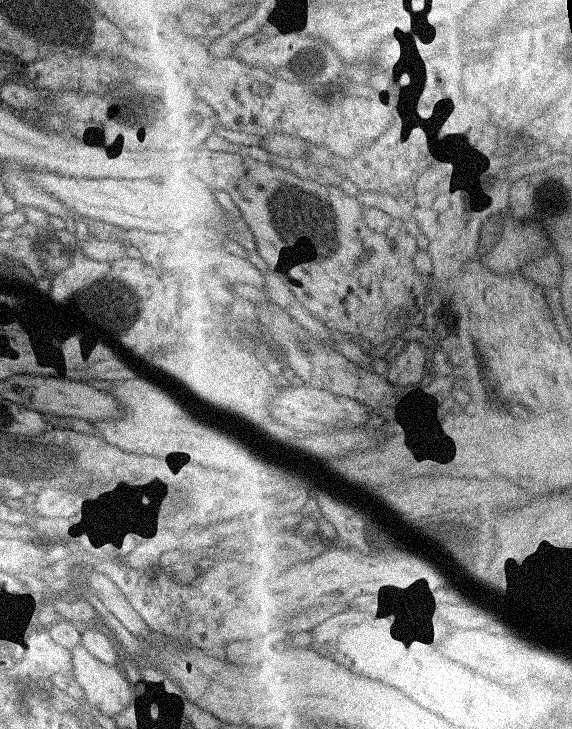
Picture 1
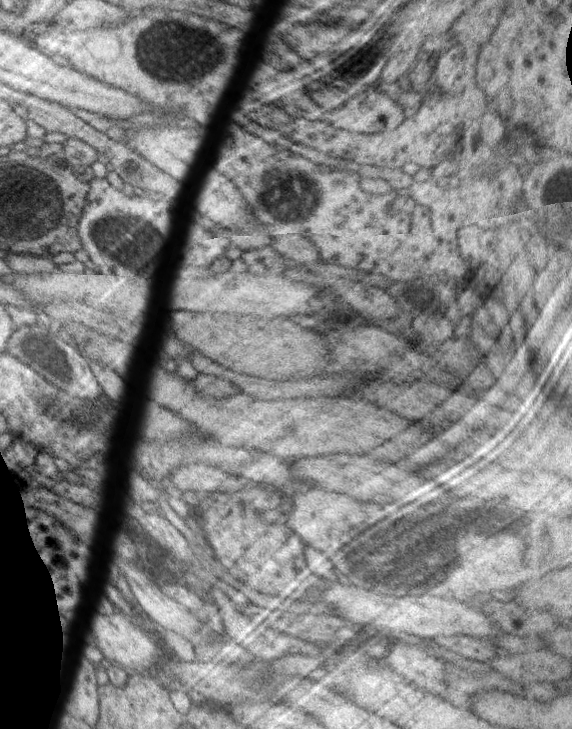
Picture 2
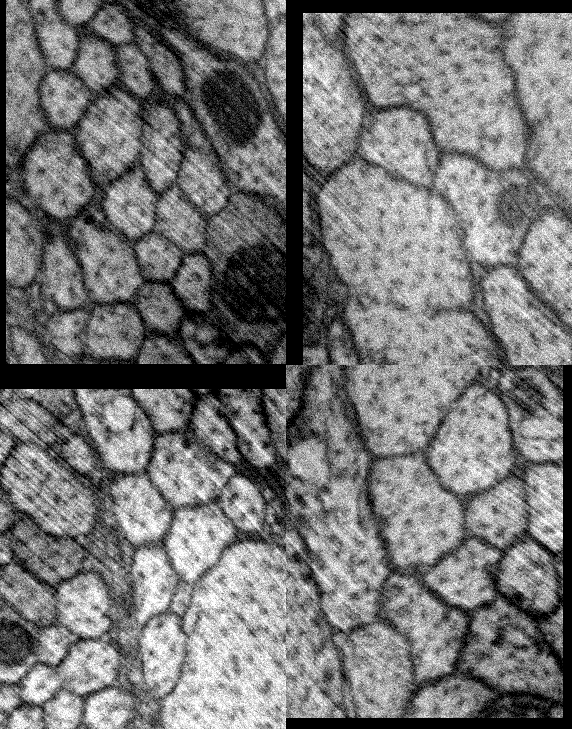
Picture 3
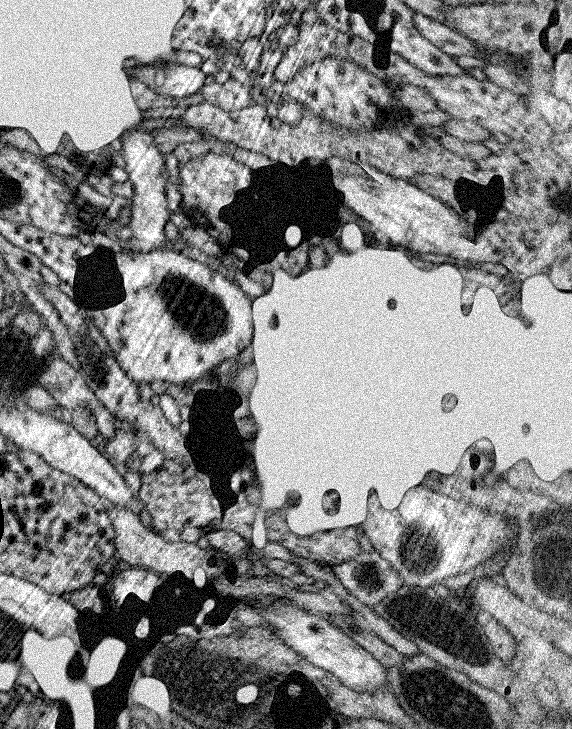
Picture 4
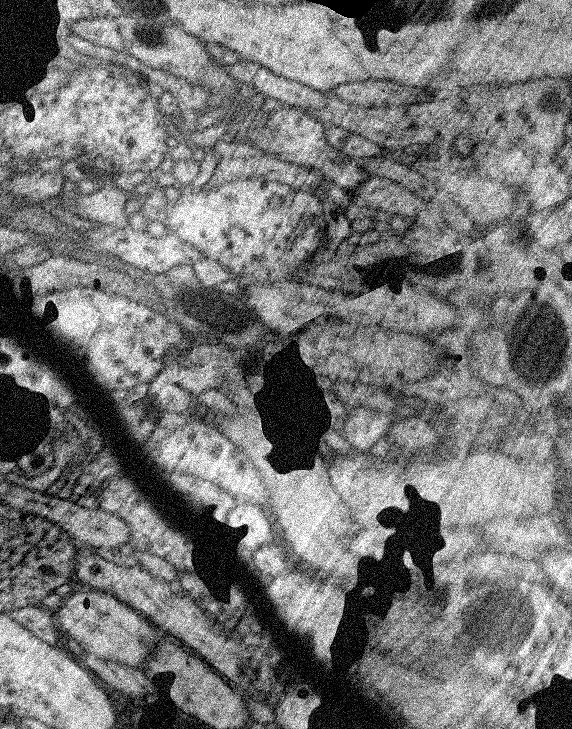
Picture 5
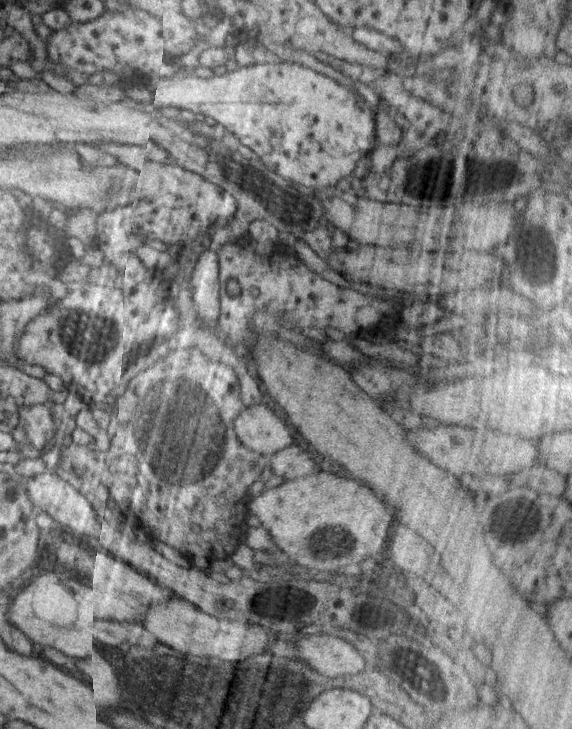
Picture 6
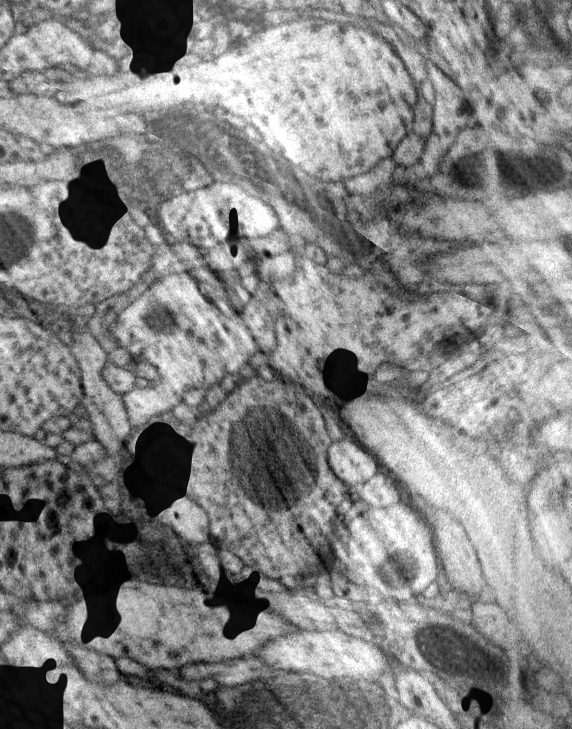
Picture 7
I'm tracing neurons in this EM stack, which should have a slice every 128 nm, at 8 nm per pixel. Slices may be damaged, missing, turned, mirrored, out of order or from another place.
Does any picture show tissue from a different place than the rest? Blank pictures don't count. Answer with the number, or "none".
3

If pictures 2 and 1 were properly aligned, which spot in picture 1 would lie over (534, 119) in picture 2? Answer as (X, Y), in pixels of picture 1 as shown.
(528, 134)

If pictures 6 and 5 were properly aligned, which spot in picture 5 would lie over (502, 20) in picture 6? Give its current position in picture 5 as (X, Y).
(491, 139)

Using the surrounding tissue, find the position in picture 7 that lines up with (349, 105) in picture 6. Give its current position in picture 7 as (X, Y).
(381, 72)

